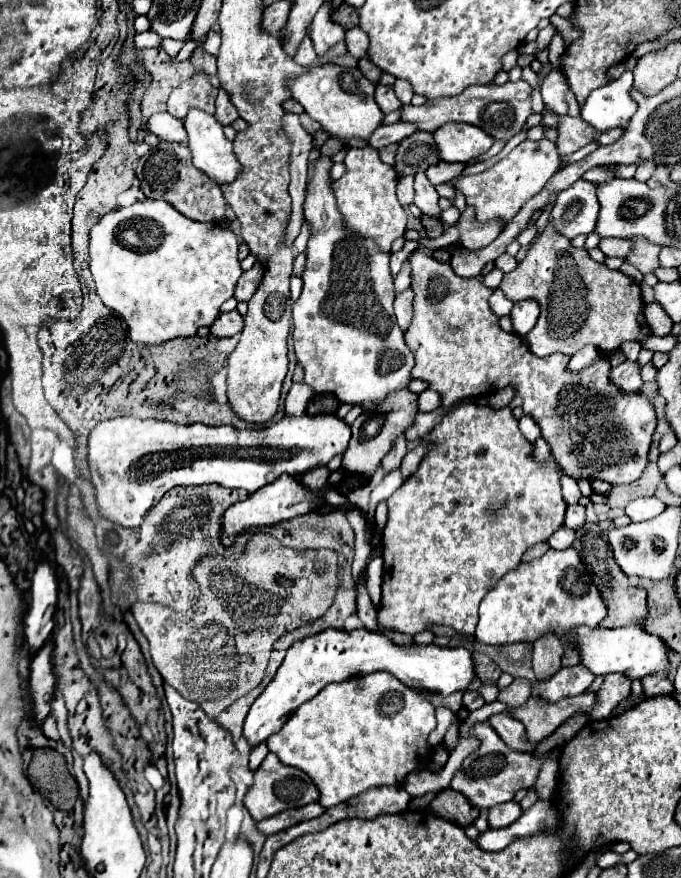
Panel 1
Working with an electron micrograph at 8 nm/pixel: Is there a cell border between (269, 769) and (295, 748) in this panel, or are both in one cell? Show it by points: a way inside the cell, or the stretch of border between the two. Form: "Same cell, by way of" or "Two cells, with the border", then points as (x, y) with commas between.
Two cells, with the border (269, 752), (273, 752), (273, 755), (276, 755), (277, 759), (282, 764), (285, 764), (285, 767), (297, 768), (297, 771), (299, 771)

